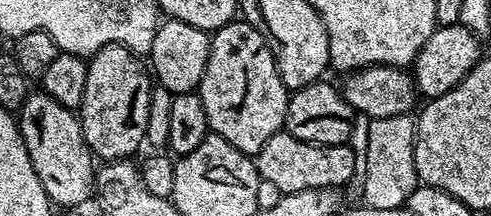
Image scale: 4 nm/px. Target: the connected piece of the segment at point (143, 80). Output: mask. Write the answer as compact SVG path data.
M117 44L102 46L90 55L77 113L87 146L96 159L127 160L139 145L144 145L153 78L148 67L139 62L132 50Z

